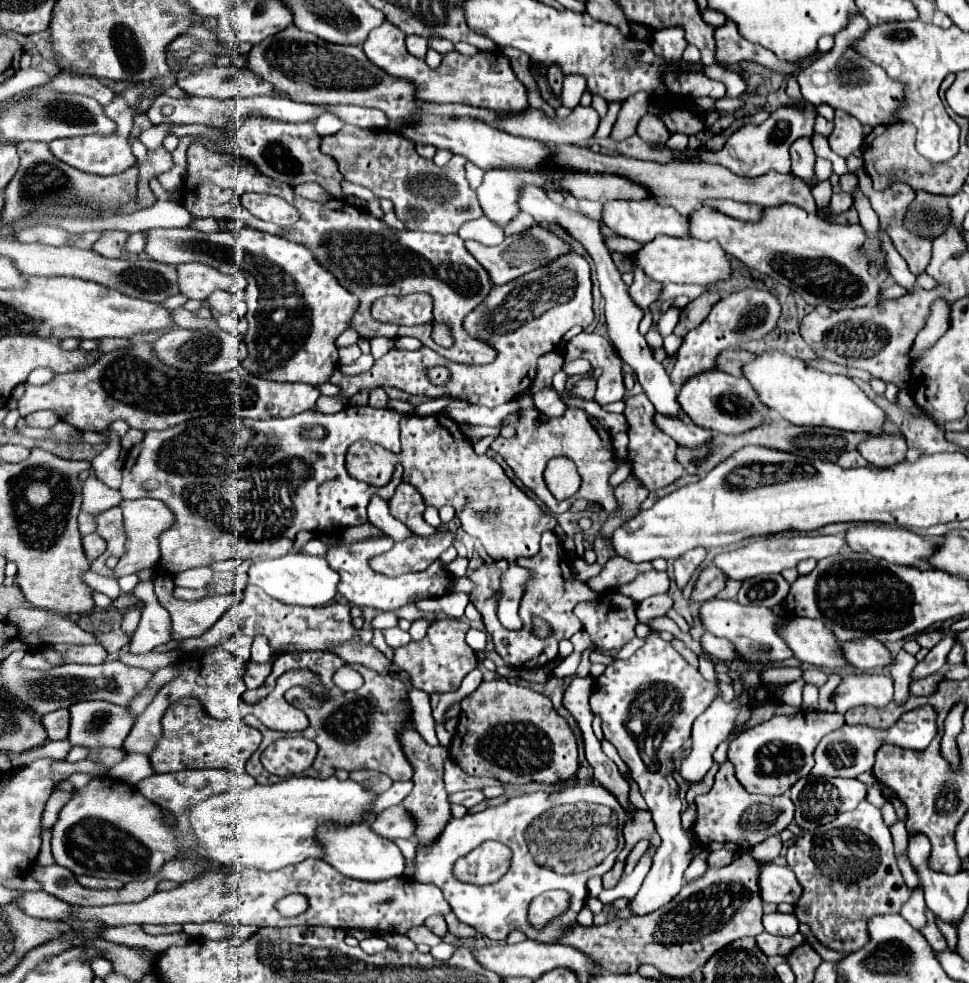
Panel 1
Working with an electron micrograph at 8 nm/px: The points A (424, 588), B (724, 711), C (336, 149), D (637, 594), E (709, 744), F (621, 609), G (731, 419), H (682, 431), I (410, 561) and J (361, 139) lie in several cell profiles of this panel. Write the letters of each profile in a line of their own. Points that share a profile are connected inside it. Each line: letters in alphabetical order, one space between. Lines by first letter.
A
B E
C J
D
F
G
H
I

